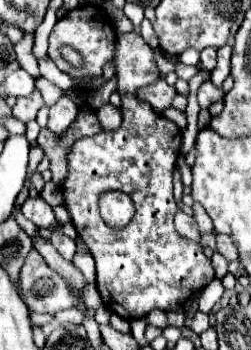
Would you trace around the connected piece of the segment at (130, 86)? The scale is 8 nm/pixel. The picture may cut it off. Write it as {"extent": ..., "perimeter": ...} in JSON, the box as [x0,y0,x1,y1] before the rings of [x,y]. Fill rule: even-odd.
{"extent":[64,33,214,321],"perimeter":[[[124,33],[116,37],[114,61],[118,93],[122,97],[122,125],[116,131],[102,131],[94,137],[84,137],[74,143],[68,155],[70,175],[64,183],[64,205],[70,211],[78,237],[88,245],[92,257],[96,259],[96,285],[102,295],[104,307],[126,321],[134,321],[146,317],[154,309],[180,309],[184,301],[192,299],[202,287],[206,287],[214,279],[214,269],[210,265],[210,259],[206,259],[202,245],[180,237],[174,229],[174,213],[178,211],[178,207],[172,195],[172,173],[174,163],[180,155],[182,133],[172,121],[154,113],[154,109],[148,103],[142,103],[134,97],[140,85],[150,85],[160,79],[160,71],[154,61],[154,49],[142,39],[140,33]],[[108,189],[120,189],[128,193],[136,205],[136,215],[124,229],[112,229],[100,217],[98,197]]]}

